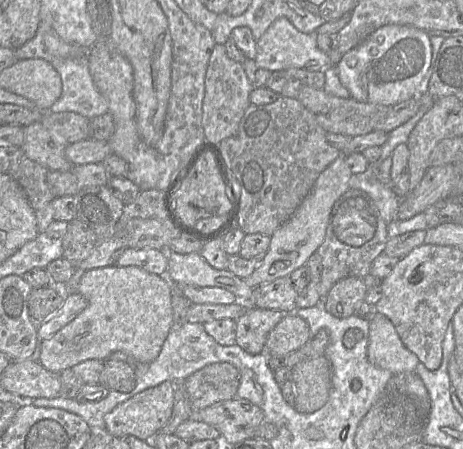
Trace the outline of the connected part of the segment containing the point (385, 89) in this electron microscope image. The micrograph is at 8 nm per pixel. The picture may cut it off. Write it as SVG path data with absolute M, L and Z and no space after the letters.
M385 25L342 56L337 65L338 76L351 98L393 106L418 95L431 58L432 47L428 33L408 25Z

